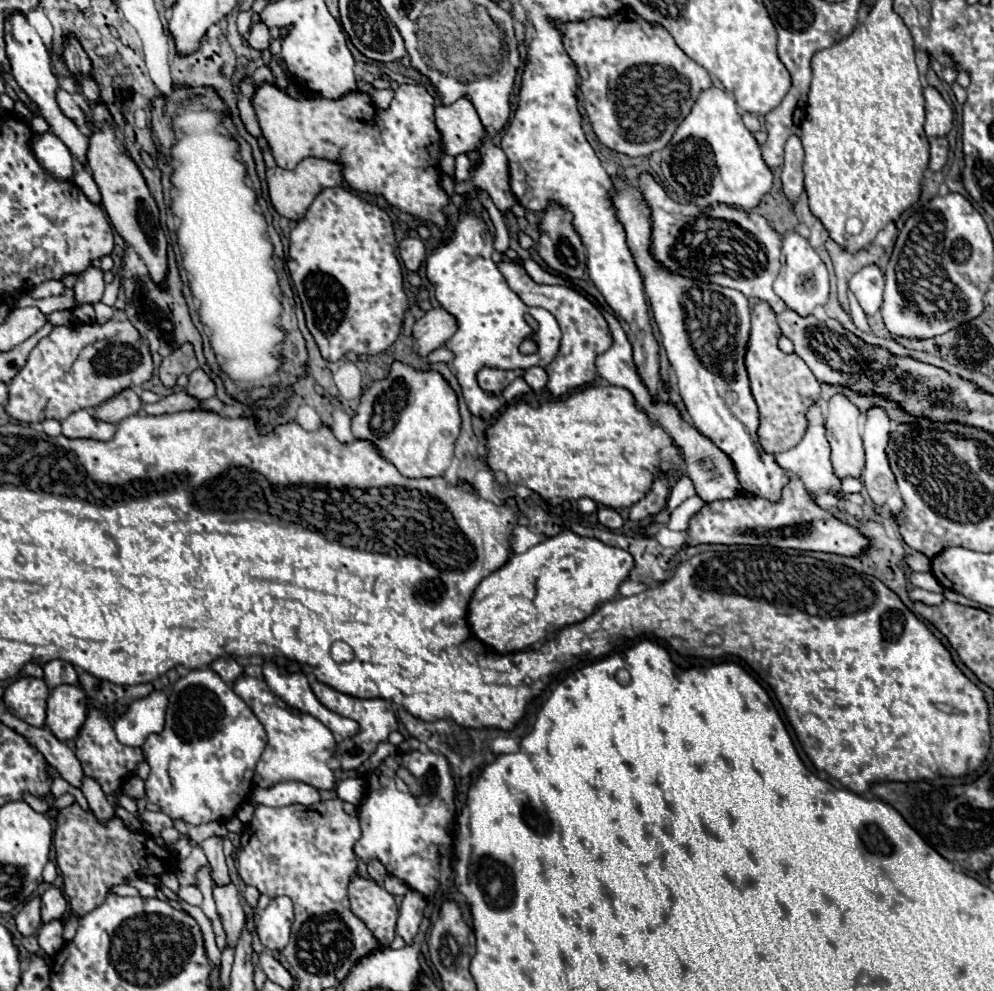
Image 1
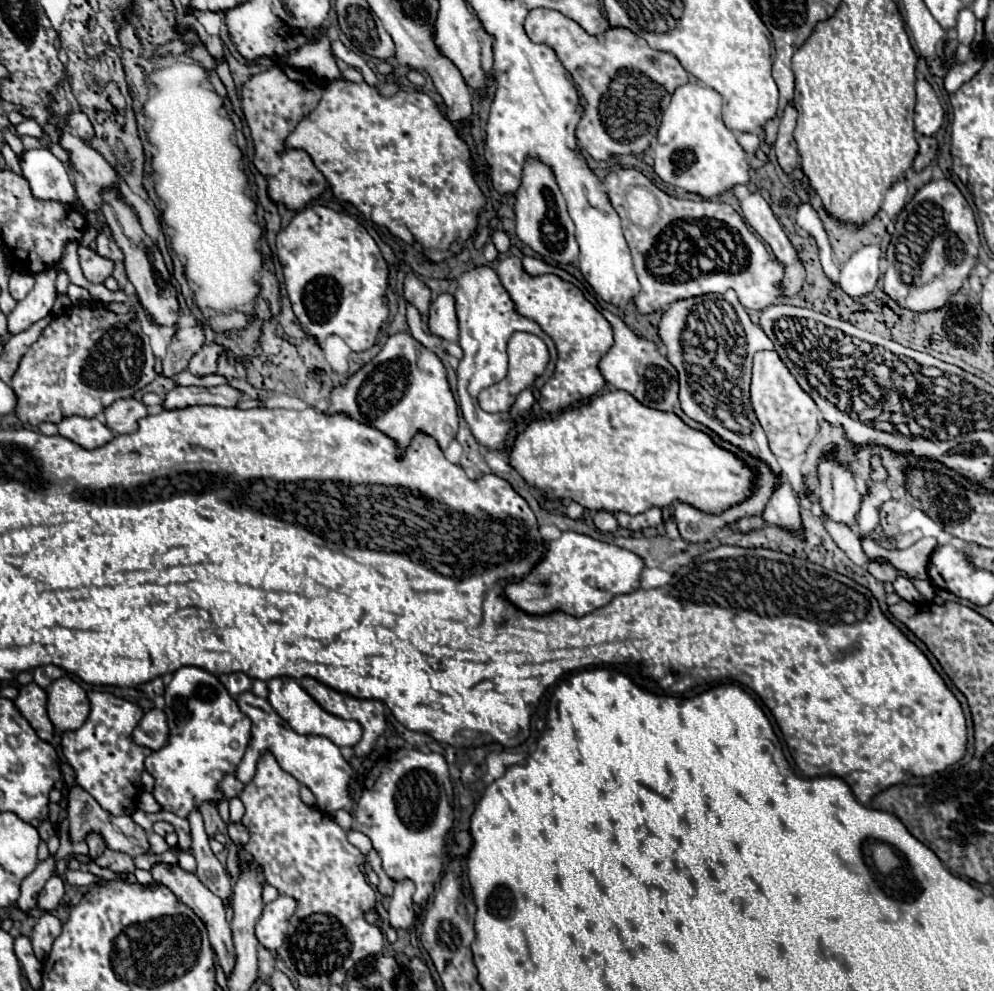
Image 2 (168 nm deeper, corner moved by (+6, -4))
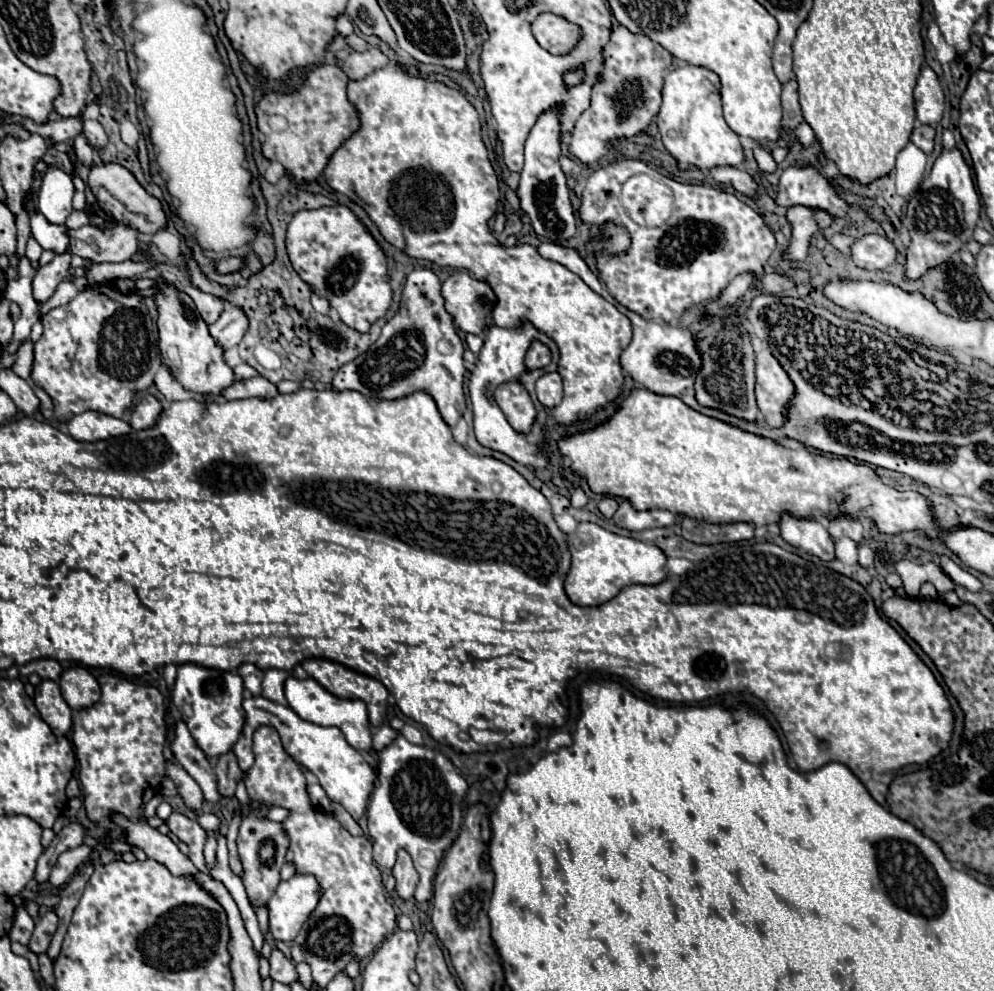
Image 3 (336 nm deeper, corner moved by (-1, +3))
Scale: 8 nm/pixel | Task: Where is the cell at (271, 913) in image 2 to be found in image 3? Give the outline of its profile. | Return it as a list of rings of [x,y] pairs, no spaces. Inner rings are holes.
[[[293,876],[281,882],[271,896],[269,908],[269,930],[275,940],[289,942],[301,930],[309,912],[317,906],[321,892],[315,876]]]

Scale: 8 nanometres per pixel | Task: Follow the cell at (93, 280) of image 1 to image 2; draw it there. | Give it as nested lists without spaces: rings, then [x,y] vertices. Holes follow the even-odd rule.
[[[78,245],[78,257],[80,257],[84,277],[94,279],[94,283],[104,283],[104,279],[110,277],[114,271],[114,261],[98,255],[92,247]]]

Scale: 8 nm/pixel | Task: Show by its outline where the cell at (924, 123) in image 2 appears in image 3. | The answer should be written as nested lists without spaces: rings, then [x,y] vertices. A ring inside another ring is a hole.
[[[923,66],[921,76],[917,80],[915,108],[917,108],[917,120],[921,124],[937,124],[943,116],[945,94],[937,74],[929,66]]]

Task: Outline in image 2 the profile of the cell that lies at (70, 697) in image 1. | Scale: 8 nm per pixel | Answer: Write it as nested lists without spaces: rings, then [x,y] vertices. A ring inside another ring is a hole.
[[[70,677],[56,679],[48,687],[48,715],[58,731],[82,727],[88,713],[90,701],[86,691]]]

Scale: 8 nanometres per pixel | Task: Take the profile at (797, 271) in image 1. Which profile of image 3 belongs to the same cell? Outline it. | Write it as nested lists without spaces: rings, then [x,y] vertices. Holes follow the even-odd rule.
[[[713,168],[711,176],[719,184],[729,184],[733,190],[741,192],[747,198],[755,198],[759,194],[757,182],[745,170],[739,170],[739,168]]]

